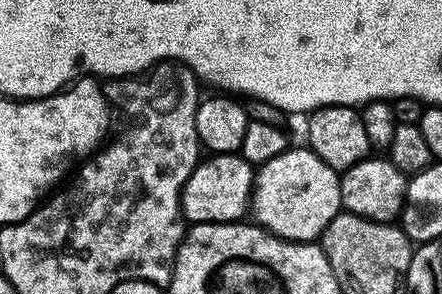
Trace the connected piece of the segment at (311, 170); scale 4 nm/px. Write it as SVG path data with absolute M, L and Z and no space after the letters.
M290 146L279 158L271 158L271 162L260 165L253 178L253 199L251 201L251 216L260 227L282 236L285 240L302 242L316 241L325 227L342 212L341 177L331 166L327 166L308 146Z

